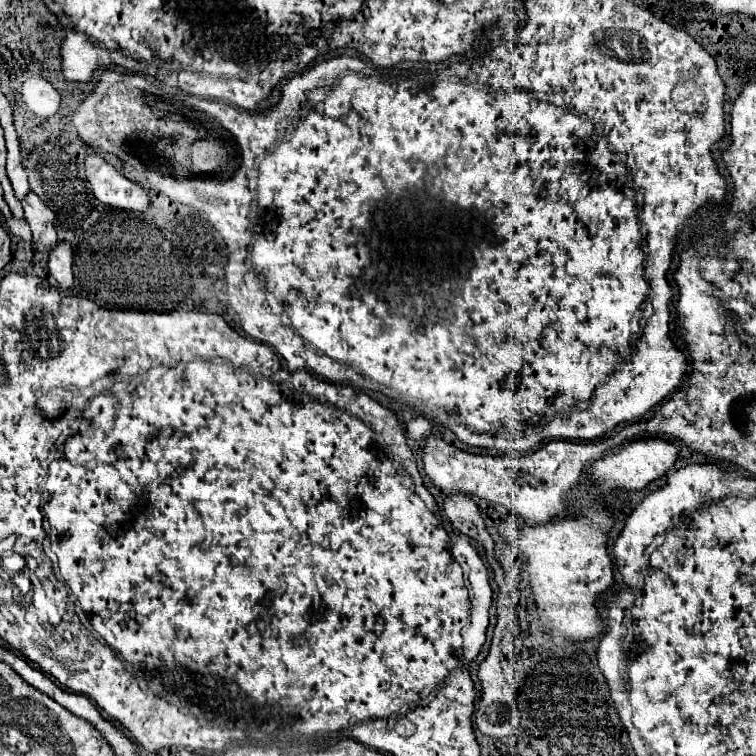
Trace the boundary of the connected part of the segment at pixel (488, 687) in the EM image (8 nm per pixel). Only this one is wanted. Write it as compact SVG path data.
M491 644L489 656L479 666L479 680L481 680L481 686L483 686L483 696L481 696L479 708L475 712L475 724L477 724L477 728L481 724L483 734L491 736L491 738L507 738L519 728L519 710L517 710L517 704L515 704L515 692L505 682L499 660L501 660L501 648L499 648L499 644Z

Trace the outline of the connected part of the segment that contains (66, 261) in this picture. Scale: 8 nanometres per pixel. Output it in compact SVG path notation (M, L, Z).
M59 242L57 246L51 248L51 254L49 254L49 272L57 280L61 290L69 290L71 284L73 284L71 264L73 264L73 250L71 250L69 244Z

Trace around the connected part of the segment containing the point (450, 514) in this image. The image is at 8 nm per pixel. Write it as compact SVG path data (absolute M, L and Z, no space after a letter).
M457 494L457 496L445 498L443 510L445 510L447 518L453 522L453 526L455 526L461 534L465 534L465 536L469 536L469 538L473 538L473 540L477 540L477 542L485 546L485 550L487 550L487 560L489 560L488 564L491 562L491 564L489 564L490 567L497 566L499 562L497 562L497 558L495 558L495 543L486 528L485 518L481 516L477 504L475 504L469 496Z

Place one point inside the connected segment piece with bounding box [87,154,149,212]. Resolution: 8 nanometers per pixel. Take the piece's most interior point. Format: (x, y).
(109, 187)

